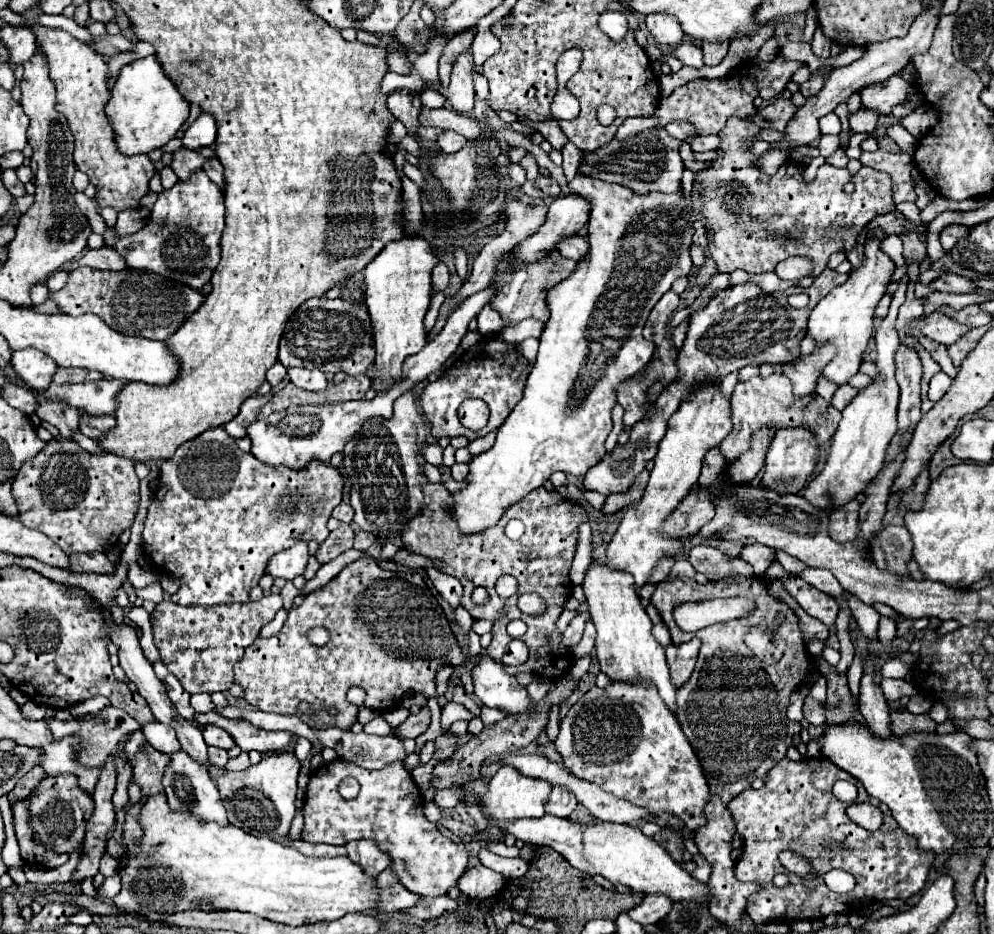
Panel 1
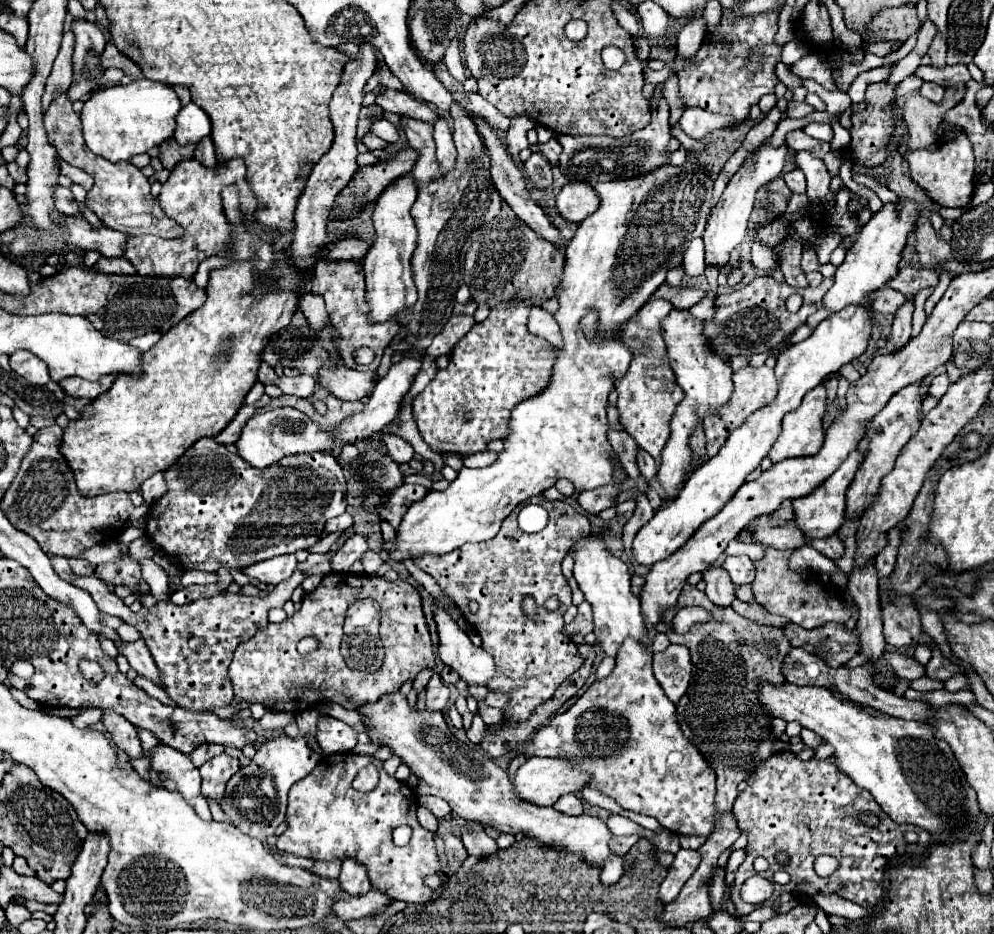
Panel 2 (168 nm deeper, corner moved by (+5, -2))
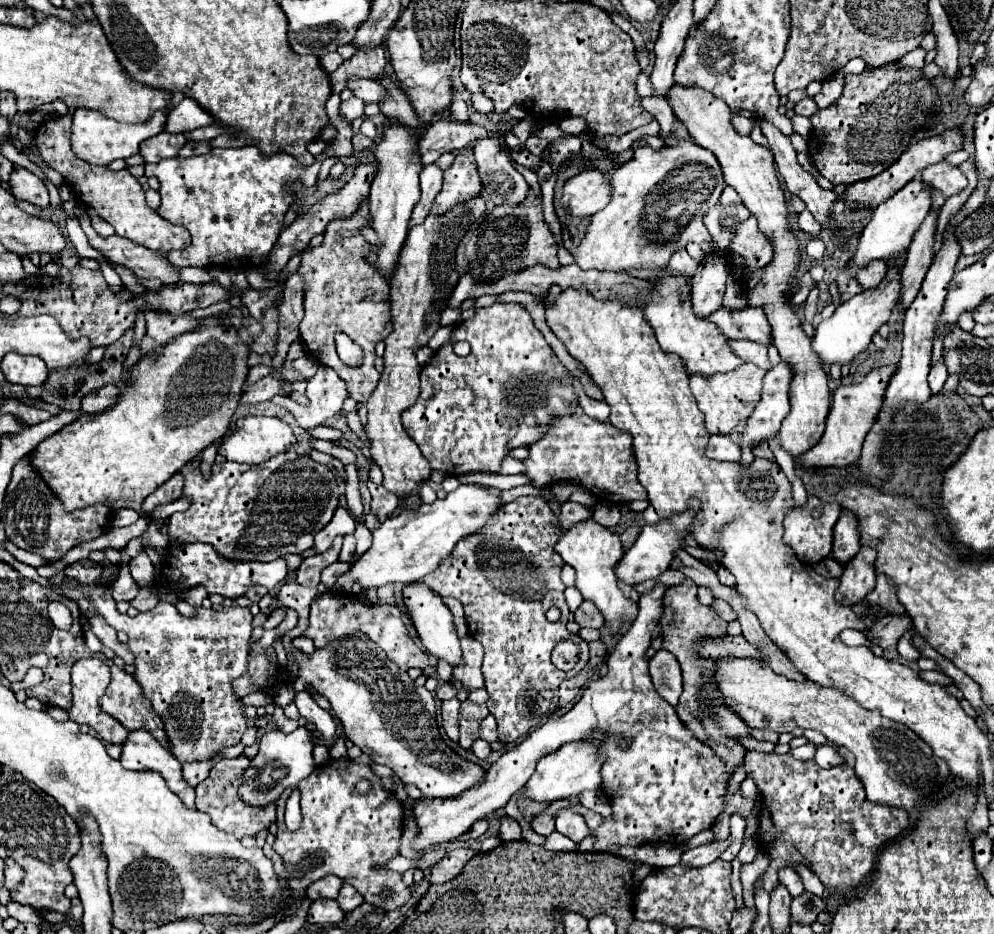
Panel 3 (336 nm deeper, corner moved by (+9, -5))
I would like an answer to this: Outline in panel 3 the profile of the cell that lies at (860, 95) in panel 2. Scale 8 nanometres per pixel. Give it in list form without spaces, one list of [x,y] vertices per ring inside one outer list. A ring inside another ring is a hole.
[[[917,48],[917,50],[909,52],[909,54],[905,54],[905,56],[903,56],[899,62],[903,62],[905,66],[923,68],[923,64],[925,64],[925,56],[927,56],[927,50],[923,50],[923,48]]]

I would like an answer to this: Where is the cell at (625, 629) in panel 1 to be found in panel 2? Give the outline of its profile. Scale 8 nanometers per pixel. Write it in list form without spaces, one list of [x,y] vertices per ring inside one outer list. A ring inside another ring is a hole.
[[[587,537],[577,541],[573,547],[575,547],[575,553],[573,553],[575,581],[579,583],[579,589],[583,591],[585,601],[589,601],[593,607],[593,623],[595,623],[593,633],[597,637],[597,643],[607,657],[617,657],[617,651],[627,637],[633,637],[633,639],[647,637],[647,627],[641,615],[641,603],[631,593],[629,567],[625,561],[611,555],[599,539]]]

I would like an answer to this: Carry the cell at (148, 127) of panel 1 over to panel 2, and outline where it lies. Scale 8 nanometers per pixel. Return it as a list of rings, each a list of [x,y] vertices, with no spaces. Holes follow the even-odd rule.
[[[141,77],[127,85],[107,87],[93,93],[81,111],[85,145],[111,163],[129,161],[133,155],[147,153],[151,147],[167,141],[177,127],[175,117],[179,111],[181,103],[177,93],[165,83]]]

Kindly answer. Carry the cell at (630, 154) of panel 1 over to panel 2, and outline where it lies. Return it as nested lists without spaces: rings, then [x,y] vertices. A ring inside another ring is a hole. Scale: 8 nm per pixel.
[[[657,85],[655,93],[659,105],[651,109],[651,123],[631,133],[629,137],[565,137],[559,135],[559,143],[563,145],[563,153],[559,157],[561,173],[573,183],[599,183],[599,181],[613,181],[613,179],[631,179],[637,175],[647,175],[657,171],[659,167],[667,165],[671,159],[671,151],[667,143],[671,141],[671,125],[669,125],[669,105],[661,95],[661,85]]]

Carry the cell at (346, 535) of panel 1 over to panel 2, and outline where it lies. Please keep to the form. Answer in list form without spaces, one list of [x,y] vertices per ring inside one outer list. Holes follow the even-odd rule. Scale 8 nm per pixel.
[[[309,553],[309,557],[297,565],[293,577],[289,581],[279,583],[269,595],[265,597],[249,597],[239,593],[221,593],[209,599],[197,599],[189,605],[177,607],[171,601],[159,601],[151,609],[141,609],[133,613],[115,593],[107,589],[103,581],[93,577],[75,575],[69,569],[69,563],[61,555],[49,555],[55,573],[65,579],[67,583],[81,587],[91,593],[97,607],[107,613],[121,617],[125,623],[137,627],[141,637],[145,639],[157,667],[161,669],[161,681],[167,695],[183,709],[195,711],[209,711],[211,707],[223,707],[233,701],[233,685],[229,681],[227,669],[233,659],[233,651],[245,639],[251,639],[257,631],[261,631],[269,621],[267,613],[271,607],[283,607],[285,601],[291,597],[293,589],[303,583],[309,575],[325,577],[331,573],[331,553]]]

